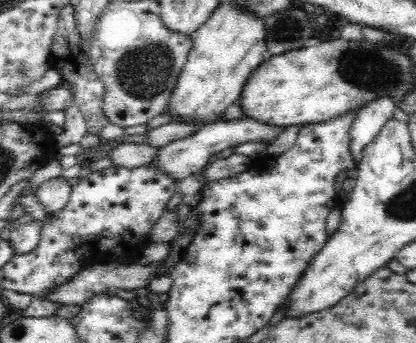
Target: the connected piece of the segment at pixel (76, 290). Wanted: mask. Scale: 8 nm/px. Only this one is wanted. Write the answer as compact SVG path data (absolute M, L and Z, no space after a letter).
M158 262L147 266L142 266L141 264L132 264L129 266L124 264L110 265L110 263L92 264L76 273L66 284L55 285L55 288L51 292L48 292L46 296L40 296L40 299L65 305L81 306L88 299L88 296L92 294L114 295L114 289L143 292L147 289L146 285L150 283L151 276L157 268Z

